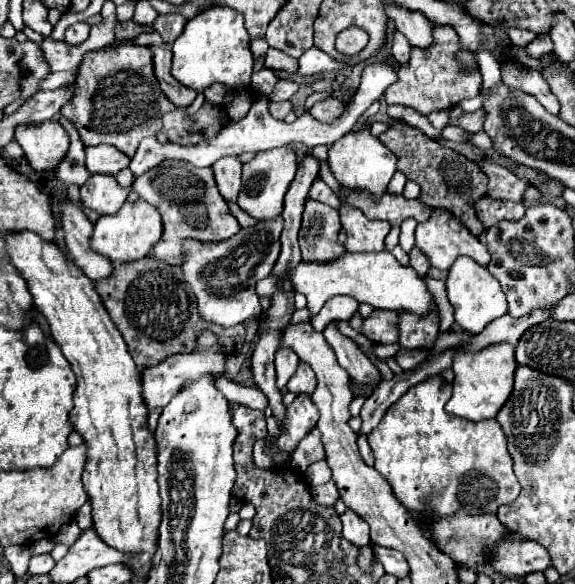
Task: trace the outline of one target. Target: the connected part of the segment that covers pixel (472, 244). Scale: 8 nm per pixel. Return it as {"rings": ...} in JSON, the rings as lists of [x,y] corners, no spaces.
{"rings":[[[434,209],[428,221],[418,223],[416,247],[430,259],[430,265],[436,269],[450,269],[450,263],[454,263],[454,259],[460,255],[472,257],[478,265],[488,265],[488,261],[490,261],[490,253],[488,253],[486,245],[480,239],[476,239],[474,235],[470,235],[470,231],[466,231],[464,223],[458,217],[450,215],[450,211],[442,211],[442,209]]]}

